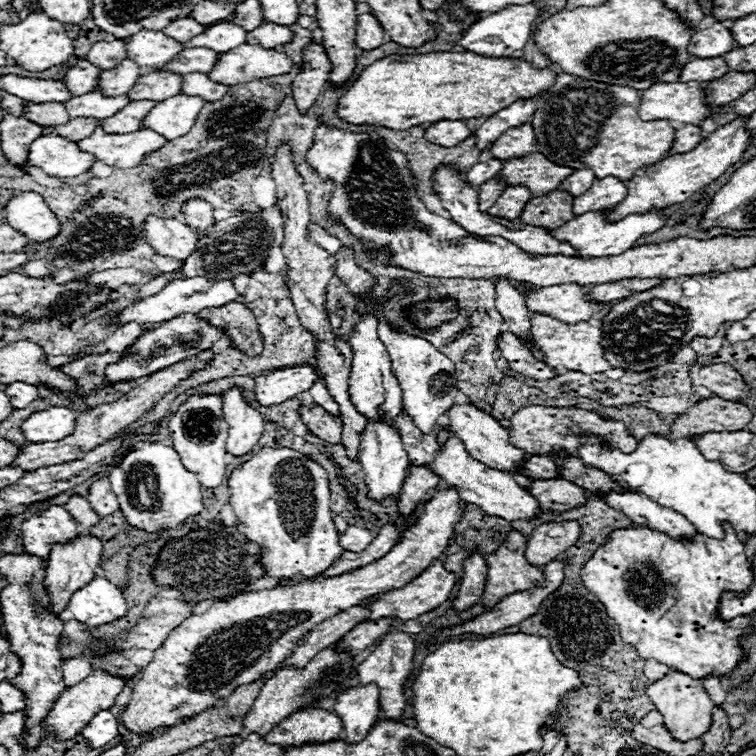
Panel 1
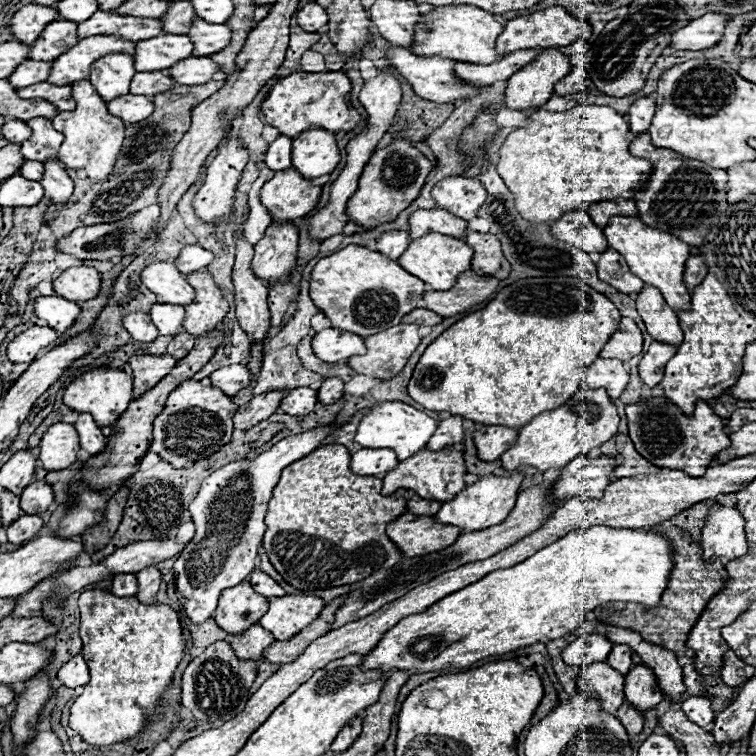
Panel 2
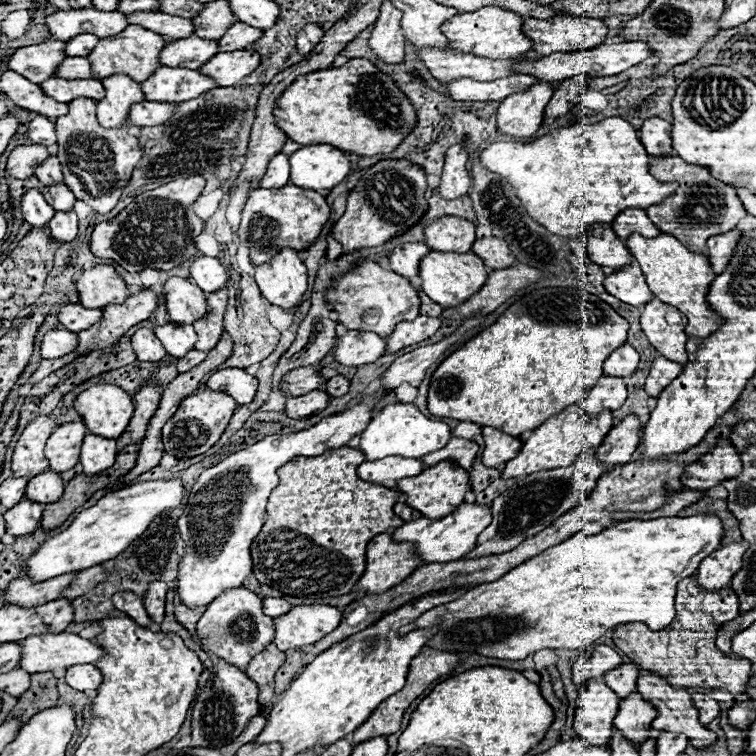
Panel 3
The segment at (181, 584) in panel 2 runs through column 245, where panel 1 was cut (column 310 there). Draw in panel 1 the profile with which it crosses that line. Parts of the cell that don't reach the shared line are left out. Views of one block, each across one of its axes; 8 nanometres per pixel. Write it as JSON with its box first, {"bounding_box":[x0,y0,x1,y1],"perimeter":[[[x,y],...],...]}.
{"bounding_box":[228,448,344,580],"perimeter":[[[262,448],[230,474],[228,488],[230,504],[238,520],[236,530],[242,532],[248,542],[256,542],[260,546],[260,564],[264,566],[266,576],[276,580],[288,580],[296,574],[318,578],[342,556],[344,550],[338,544],[338,530],[332,522],[334,514],[330,510],[328,474],[308,456],[292,448]]]}

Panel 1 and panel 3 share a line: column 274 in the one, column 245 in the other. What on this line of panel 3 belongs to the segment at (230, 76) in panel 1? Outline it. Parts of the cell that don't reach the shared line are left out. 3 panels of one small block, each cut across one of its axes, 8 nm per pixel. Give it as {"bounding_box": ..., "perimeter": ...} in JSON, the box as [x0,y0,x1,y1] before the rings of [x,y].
{"bounding_box":[198,50,260,86],"perimeter":[[[234,50],[234,52],[218,52],[218,56],[212,56],[198,70],[210,76],[212,80],[218,80],[220,86],[234,86],[244,76],[252,74],[258,68],[258,64],[260,54],[252,50]]]}

